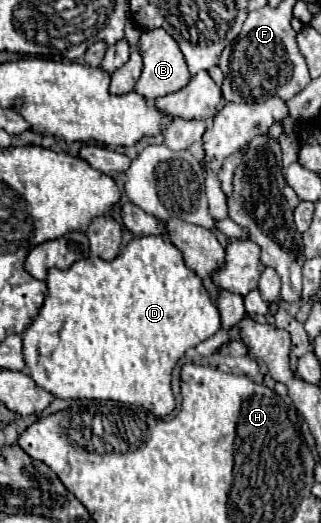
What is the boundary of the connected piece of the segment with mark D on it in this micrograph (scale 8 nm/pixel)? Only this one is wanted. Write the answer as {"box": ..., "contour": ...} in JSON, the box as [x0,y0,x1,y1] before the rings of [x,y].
{"box":[23,235,221,417],"contour":[[[147,235],[147,237],[133,237],[123,249],[121,253],[113,259],[113,261],[103,261],[103,259],[81,259],[77,263],[73,263],[67,271],[61,269],[49,269],[47,275],[47,297],[43,301],[43,305],[39,307],[37,315],[33,317],[31,325],[25,329],[23,333],[23,359],[25,365],[29,369],[31,379],[43,387],[45,391],[49,391],[51,395],[59,397],[59,399],[97,399],[97,401],[121,401],[121,403],[133,403],[133,405],[141,405],[143,409],[151,411],[157,417],[165,417],[175,409],[175,399],[171,393],[171,371],[177,365],[177,361],[185,355],[185,351],[189,347],[199,345],[201,341],[209,339],[211,335],[215,335],[221,329],[221,321],[219,321],[219,311],[215,307],[215,303],[211,301],[209,293],[205,291],[205,285],[201,283],[201,279],[197,277],[195,271],[191,271],[185,263],[183,257],[179,253],[179,249],[165,237],[161,235]]]}

